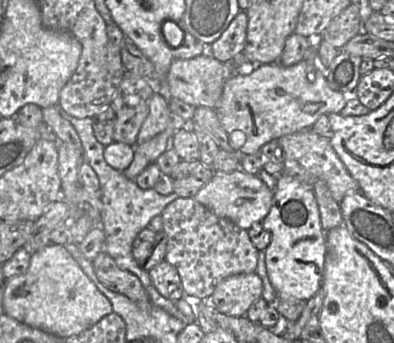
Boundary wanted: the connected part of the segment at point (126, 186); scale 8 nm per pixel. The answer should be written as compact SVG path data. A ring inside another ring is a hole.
M56 104L55 107L59 114L75 128L82 143L84 159L93 168L99 178L102 212L98 225L102 227L105 233L104 251L112 257L121 269L129 271L139 278L154 305L186 325L195 322L195 320L186 317L179 311L174 301L163 297L156 290L148 271L135 260L132 253L132 245L139 232L148 227L151 219L161 215L164 208L179 196L174 192L169 195L161 195L153 188L141 189L134 180L128 179L122 172L108 165L104 158L105 146L94 135L92 118L75 118L66 113L59 104Z

